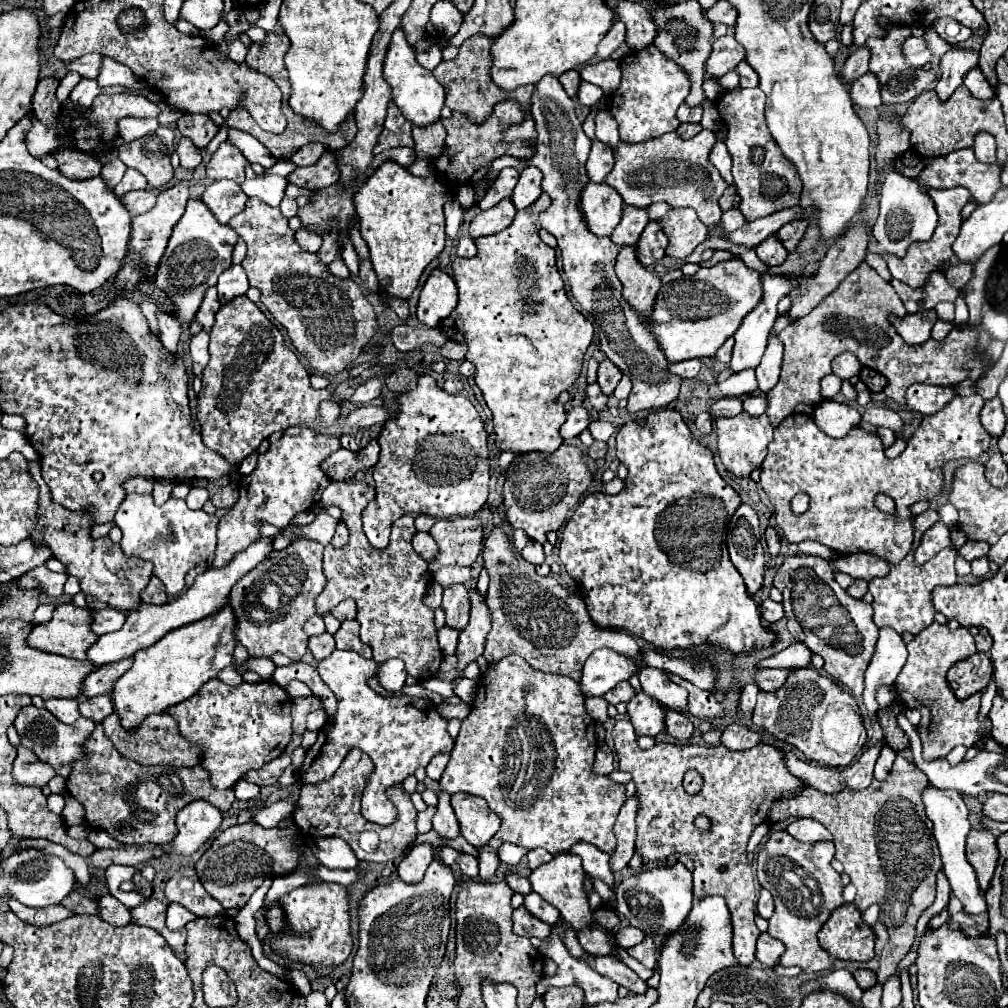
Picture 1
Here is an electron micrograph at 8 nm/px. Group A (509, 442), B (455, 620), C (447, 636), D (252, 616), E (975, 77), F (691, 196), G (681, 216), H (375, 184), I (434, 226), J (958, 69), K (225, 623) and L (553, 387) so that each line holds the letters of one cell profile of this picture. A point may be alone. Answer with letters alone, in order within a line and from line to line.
A L
B
C
D
E
F
G
H I
J
K

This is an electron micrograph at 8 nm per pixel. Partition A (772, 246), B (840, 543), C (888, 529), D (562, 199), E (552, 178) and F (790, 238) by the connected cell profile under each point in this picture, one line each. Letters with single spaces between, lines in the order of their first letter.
A
B C
D E
F

